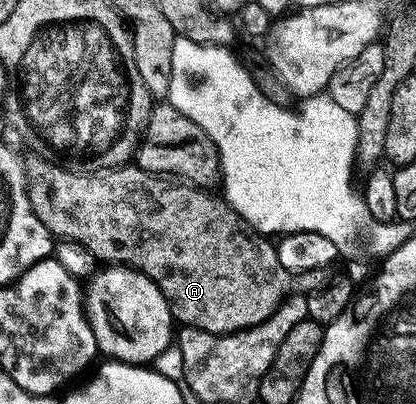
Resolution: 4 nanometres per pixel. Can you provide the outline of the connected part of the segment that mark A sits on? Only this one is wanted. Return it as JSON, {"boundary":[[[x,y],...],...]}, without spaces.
{"boundary":[[[26,156],[23,164],[25,167],[25,190],[29,193],[31,207],[43,223],[43,227],[47,227],[54,238],[78,241],[80,245],[85,245],[87,251],[91,251],[91,255],[98,262],[116,263],[130,269],[137,269],[143,275],[147,275],[147,279],[154,281],[161,294],[167,299],[169,310],[173,312],[174,322],[180,323],[182,326],[190,329],[202,329],[208,333],[238,333],[240,329],[249,329],[252,325],[266,321],[290,293],[310,293],[323,287],[327,280],[327,273],[324,269],[311,269],[294,274],[287,271],[287,267],[283,267],[283,263],[279,263],[277,246],[268,236],[258,233],[255,229],[250,229],[248,223],[229,206],[228,201],[220,196],[212,197],[214,195],[212,192],[200,187],[194,187],[188,183],[170,183],[164,176],[143,171],[135,163],[121,165],[118,169],[101,169],[98,173],[74,171],[69,167],[64,169],[63,166],[56,165],[53,161],[44,161],[41,157]]]}

